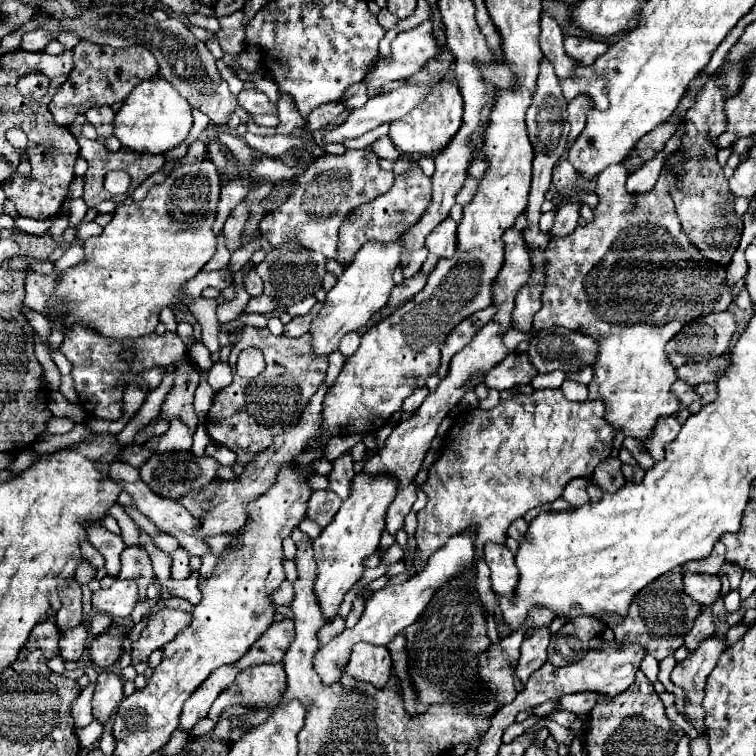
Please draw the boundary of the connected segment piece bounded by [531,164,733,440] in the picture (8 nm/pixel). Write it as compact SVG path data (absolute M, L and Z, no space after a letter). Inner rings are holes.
M613 164L603 170L597 176L595 194L599 196L599 204L593 208L593 220L583 228L577 226L567 236L551 236L545 252L547 286L541 298L543 308L535 314L531 332L563 326L591 336L599 344L599 354L593 364L589 400L603 400L607 406L605 418L625 432L625 436L645 440L659 416L677 414L681 408L677 396L671 392L677 370L665 354L665 344L687 322L727 310L733 302L733 294L727 284L727 270L703 260L701 252L697 252L695 244L691 244L691 238L679 224L675 202L671 198L677 176L663 168L655 188L645 194L629 194L625 190L625 180L627 168L623 164Z

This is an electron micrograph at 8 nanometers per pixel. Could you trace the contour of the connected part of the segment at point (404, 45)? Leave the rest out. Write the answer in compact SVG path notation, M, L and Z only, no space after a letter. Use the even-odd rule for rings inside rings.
M425 20L419 26L395 36L391 42L391 60L387 62L379 58L377 66L367 74L365 82L369 86L385 86L397 78L409 78L437 54L441 54L441 46L433 34L433 20Z

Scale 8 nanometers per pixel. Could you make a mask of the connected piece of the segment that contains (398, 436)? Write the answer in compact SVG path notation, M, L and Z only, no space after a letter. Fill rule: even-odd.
M493 320L487 326L483 326L479 330L479 334L461 352L457 352L453 356L451 366L449 366L449 376L439 382L437 390L425 398L425 402L421 404L421 408L411 418L401 420L393 428L393 432L387 438L385 446L379 450L379 456L375 454L377 464L373 464L375 460L369 460L369 464L365 464L365 472L371 472L371 474L373 472L389 472L389 474L397 476L401 480L401 484L407 484L411 478L415 478L415 474L421 470L421 462L425 458L425 452L431 446L431 440L435 438L435 432L437 432L441 420L451 412L451 408L471 388L469 380L471 378L479 378L481 374L487 374L491 368L495 368L495 364L503 362L509 356L509 350L503 344L503 336L505 334L501 334L499 324L495 324Z

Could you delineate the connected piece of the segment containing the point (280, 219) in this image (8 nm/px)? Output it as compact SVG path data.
M347 149L342 155L325 153L314 159L305 172L295 176L293 192L289 198L273 212L265 214L259 222L259 232L273 244L297 242L305 248L321 252L325 258L337 258L339 228L343 220L359 204L371 202L377 196L391 190L395 174L381 170L379 160L369 150Z

